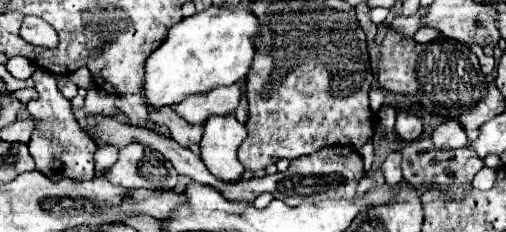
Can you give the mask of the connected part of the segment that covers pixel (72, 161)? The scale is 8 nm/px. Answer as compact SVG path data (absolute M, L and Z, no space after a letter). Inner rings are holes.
M37 69L33 75L35 89L39 91L39 97L27 105L29 117L37 121L35 131L29 139L29 153L37 163L37 169L47 177L69 177L75 181L87 181L93 179L93 153L95 143L91 137L79 127L71 113L71 101L65 99L55 83L55 77L43 69Z

